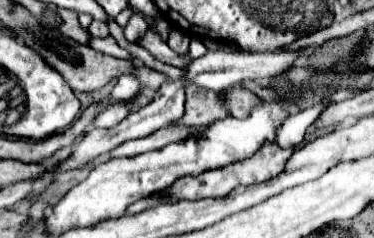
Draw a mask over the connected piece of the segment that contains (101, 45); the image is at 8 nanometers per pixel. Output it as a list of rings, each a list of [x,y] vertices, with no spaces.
[[[107,36],[107,38],[91,38],[89,46],[95,48],[97,52],[103,52],[103,54],[111,54],[111,56],[117,56],[117,58],[123,58],[123,60],[133,60],[133,54],[129,50],[121,48],[113,36]]]

